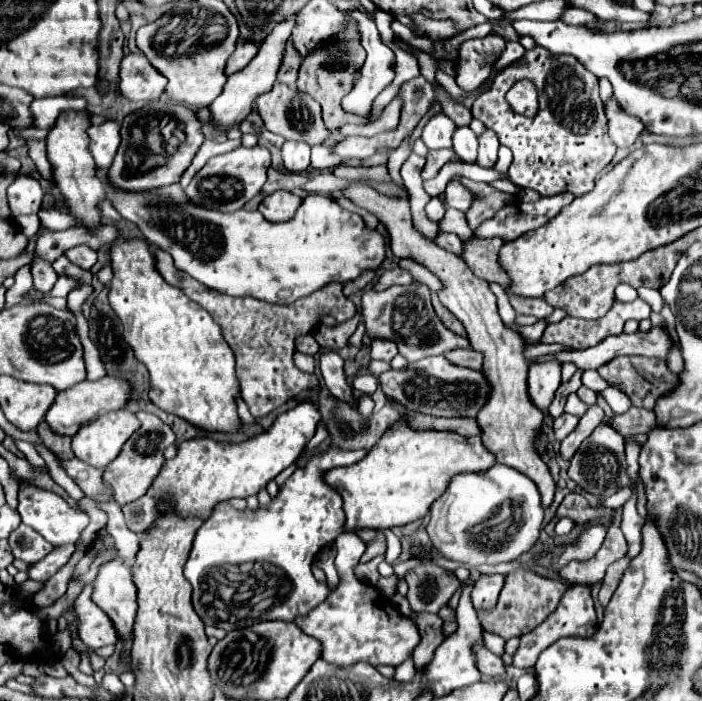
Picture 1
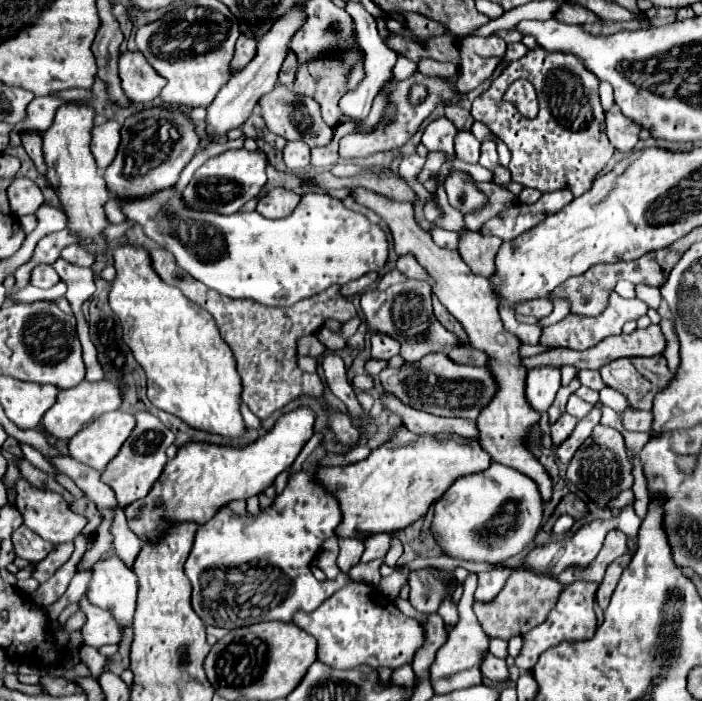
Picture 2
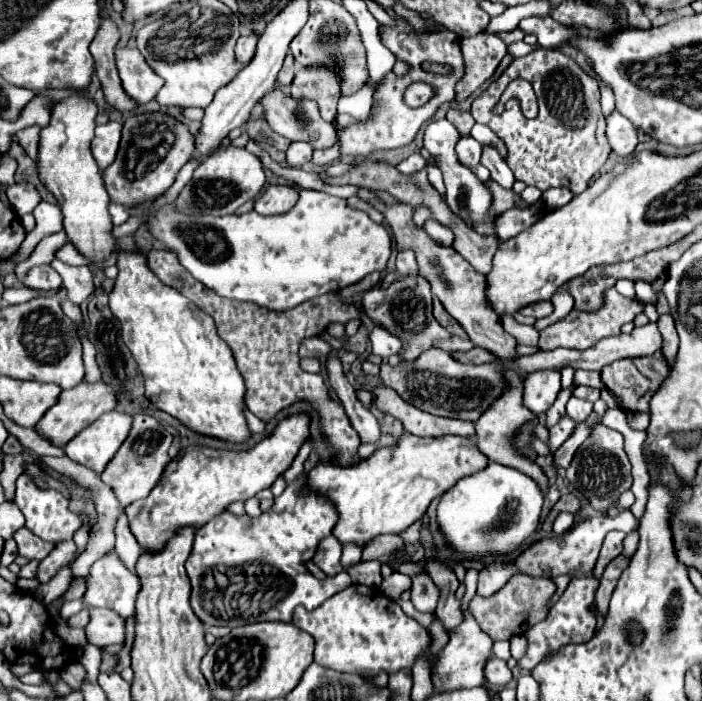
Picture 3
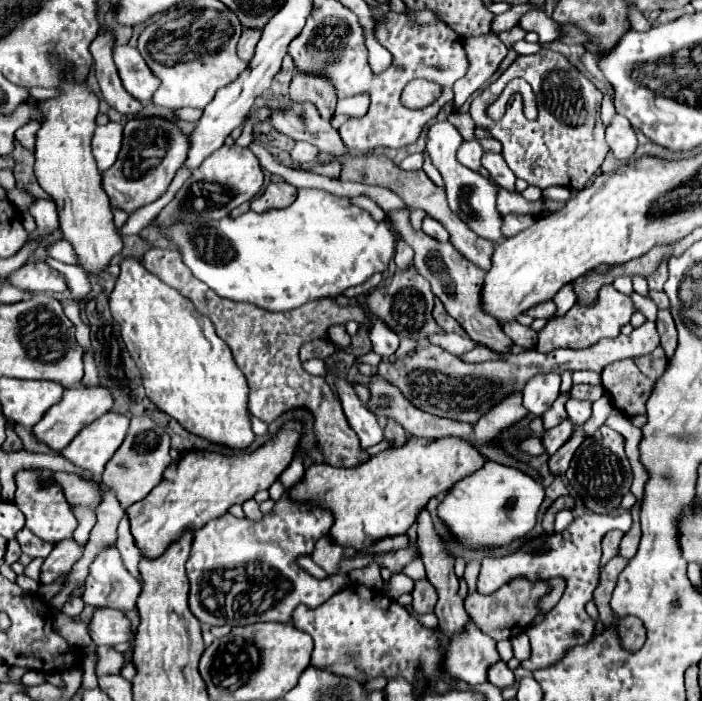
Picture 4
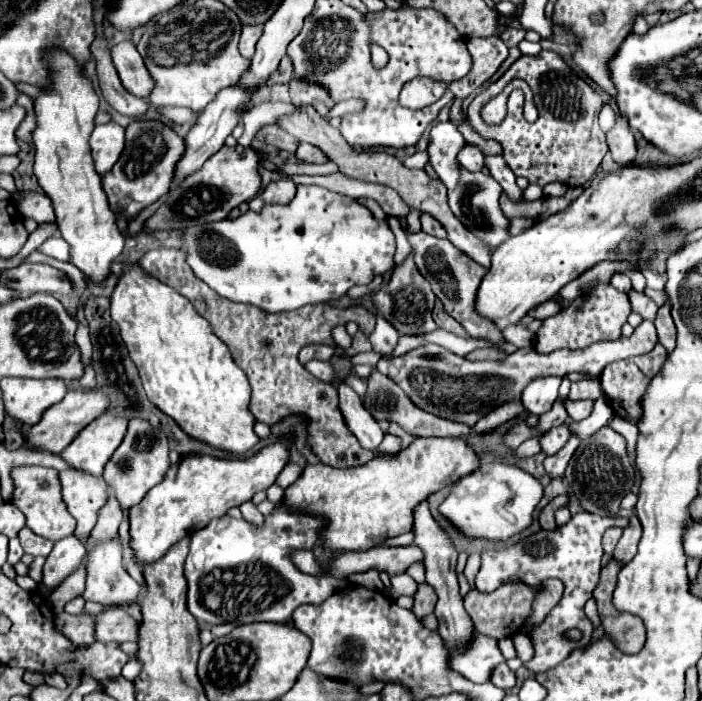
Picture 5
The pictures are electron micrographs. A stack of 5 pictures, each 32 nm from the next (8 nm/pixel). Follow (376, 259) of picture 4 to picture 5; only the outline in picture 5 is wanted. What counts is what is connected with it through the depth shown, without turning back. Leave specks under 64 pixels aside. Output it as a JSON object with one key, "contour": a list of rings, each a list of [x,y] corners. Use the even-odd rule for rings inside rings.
{"contour":[[[298,184],[298,192],[294,196],[292,202],[288,204],[266,204],[262,208],[262,212],[254,212],[248,210],[246,214],[238,216],[238,218],[226,218],[220,222],[206,222],[194,228],[186,230],[186,244],[184,250],[188,252],[188,264],[194,270],[194,274],[204,280],[212,290],[216,290],[220,296],[230,298],[232,302],[244,302],[244,304],[252,304],[264,312],[286,312],[286,310],[296,310],[302,308],[306,304],[324,304],[324,302],[336,302],[342,296],[346,296],[346,292],[352,286],[362,286],[362,284],[370,284],[374,280],[374,276],[384,276],[386,272],[390,272],[394,268],[394,252],[396,252],[396,242],[394,242],[394,234],[388,226],[386,220],[376,220],[374,214],[360,204],[356,198],[344,196],[344,194],[336,194],[330,192],[322,186],[304,186]]]}

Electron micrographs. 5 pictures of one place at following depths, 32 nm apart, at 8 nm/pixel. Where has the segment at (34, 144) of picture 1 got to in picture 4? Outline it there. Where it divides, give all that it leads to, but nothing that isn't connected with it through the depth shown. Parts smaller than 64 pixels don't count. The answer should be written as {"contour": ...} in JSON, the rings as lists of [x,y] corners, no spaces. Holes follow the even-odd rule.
{"contour":[[[30,120],[28,124],[24,124],[22,128],[16,130],[16,140],[28,148],[30,152],[34,152],[34,134],[36,134],[36,128],[38,128],[38,122],[36,120]]]}

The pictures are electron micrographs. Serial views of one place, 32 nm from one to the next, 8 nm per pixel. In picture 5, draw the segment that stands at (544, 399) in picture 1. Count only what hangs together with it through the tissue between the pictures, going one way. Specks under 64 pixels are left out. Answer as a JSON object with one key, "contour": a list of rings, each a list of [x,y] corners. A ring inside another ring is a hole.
{"contour":[[[548,376],[548,378],[540,378],[534,380],[532,384],[528,384],[522,392],[522,404],[526,408],[526,412],[532,412],[536,416],[548,412],[554,404],[554,400],[558,398],[558,388],[560,388],[560,378],[556,376]]]}

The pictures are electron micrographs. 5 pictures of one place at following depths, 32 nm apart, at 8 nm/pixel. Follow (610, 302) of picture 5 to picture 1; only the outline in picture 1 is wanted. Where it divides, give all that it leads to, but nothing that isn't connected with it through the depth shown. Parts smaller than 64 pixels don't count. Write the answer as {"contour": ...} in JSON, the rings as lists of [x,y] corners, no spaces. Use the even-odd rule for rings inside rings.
{"contour":[[[636,298],[634,302],[614,300],[612,308],[602,318],[584,320],[566,316],[562,322],[546,326],[540,342],[564,344],[574,350],[586,350],[590,346],[596,346],[606,336],[622,334],[622,326],[626,320],[642,320],[648,316],[650,316],[650,306],[640,298]]]}

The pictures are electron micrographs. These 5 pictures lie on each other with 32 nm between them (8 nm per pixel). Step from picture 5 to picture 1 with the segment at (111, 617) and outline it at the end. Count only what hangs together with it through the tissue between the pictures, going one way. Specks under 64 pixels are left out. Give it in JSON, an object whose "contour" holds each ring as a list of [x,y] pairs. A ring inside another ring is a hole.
{"contour":[[[88,584],[82,594],[74,600],[74,614],[80,618],[78,636],[88,648],[100,648],[104,644],[116,644],[118,642],[118,630],[112,622],[112,618],[100,610],[90,600],[92,586]]]}

